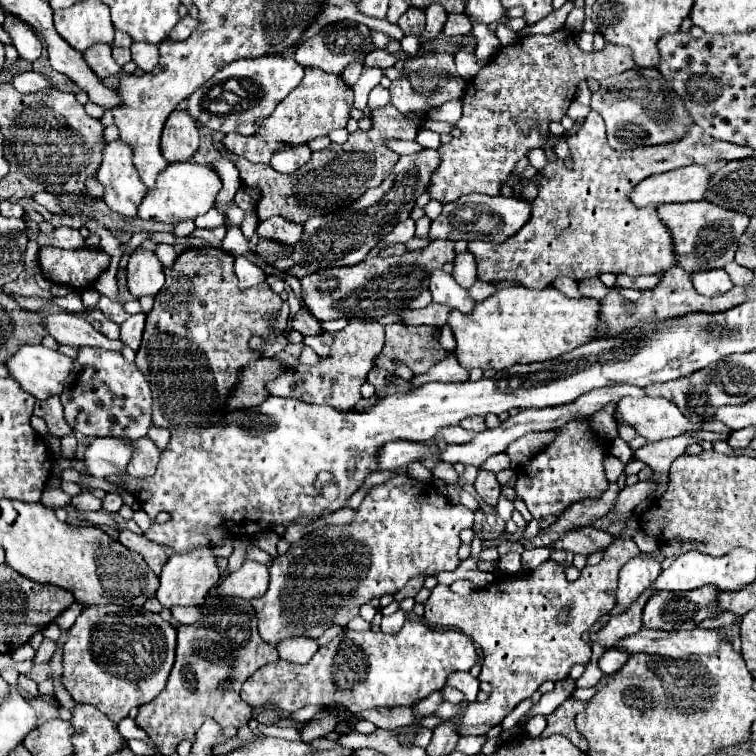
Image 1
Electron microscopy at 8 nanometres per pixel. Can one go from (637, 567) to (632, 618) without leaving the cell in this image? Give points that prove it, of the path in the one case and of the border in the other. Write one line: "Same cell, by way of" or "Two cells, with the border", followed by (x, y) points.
Two cells, with the border (622, 612), (628, 610), (628, 608), (630, 608), (630, 606), (636, 600), (638, 600), (638, 598), (644, 592), (647, 592), (649, 589), (651, 589)

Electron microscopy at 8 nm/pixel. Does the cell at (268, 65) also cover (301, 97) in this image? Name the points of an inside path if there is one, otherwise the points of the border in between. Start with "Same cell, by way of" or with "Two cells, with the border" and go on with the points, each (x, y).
Two cells, with the border (267, 119), (272, 115), (276, 106), (282, 100), (285, 100), (286, 96), (289, 96), (290, 92), (298, 87), (298, 84), (301, 84), (305, 67)

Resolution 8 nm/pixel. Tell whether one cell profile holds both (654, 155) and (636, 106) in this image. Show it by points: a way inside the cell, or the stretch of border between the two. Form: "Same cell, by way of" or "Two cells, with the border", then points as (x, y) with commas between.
Two cells, with the border (591, 111), (597, 112), (604, 119), (608, 144), (618, 152), (634, 150), (634, 148), (642, 146), (671, 144), (686, 137), (689, 125), (693, 123)

